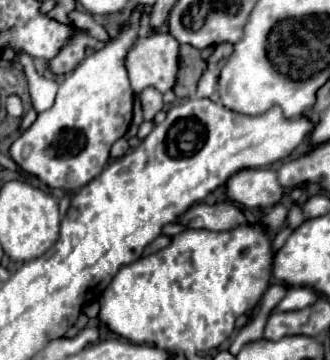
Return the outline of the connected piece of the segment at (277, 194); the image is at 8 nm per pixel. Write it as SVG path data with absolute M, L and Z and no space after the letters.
M241 170L227 182L227 194L245 208L273 208L283 198L283 186L275 170Z

